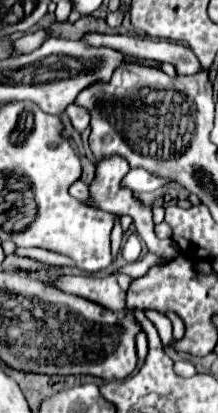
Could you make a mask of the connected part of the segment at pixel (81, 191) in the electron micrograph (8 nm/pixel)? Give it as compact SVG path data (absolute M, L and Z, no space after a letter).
M76 180L72 186L70 186L70 196L74 196L76 200L84 202L88 198L88 184L84 184L82 180Z

